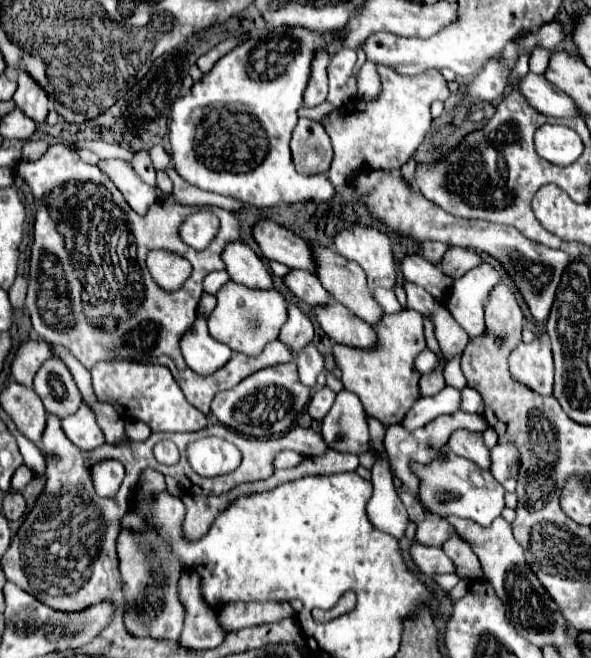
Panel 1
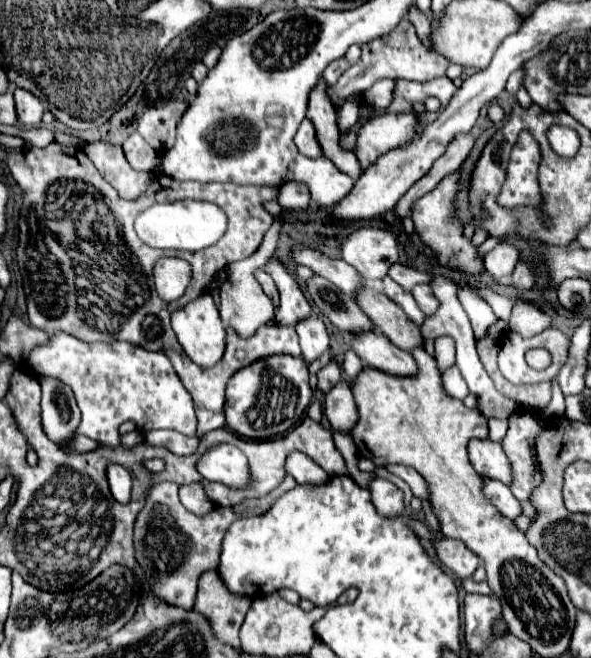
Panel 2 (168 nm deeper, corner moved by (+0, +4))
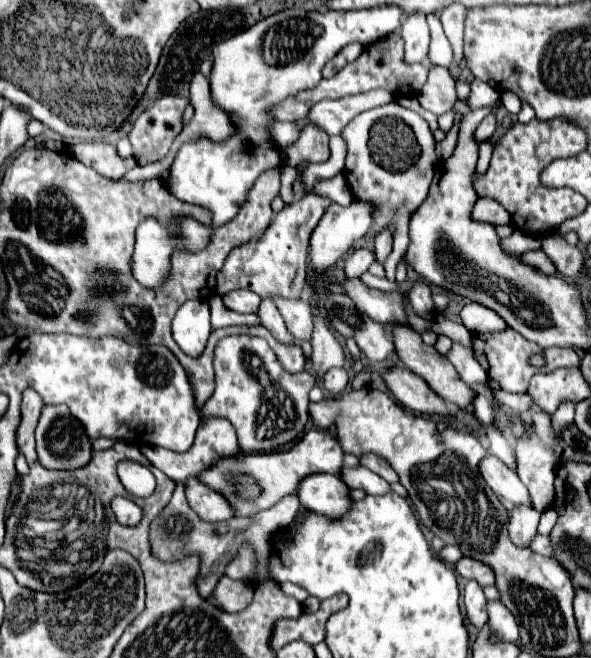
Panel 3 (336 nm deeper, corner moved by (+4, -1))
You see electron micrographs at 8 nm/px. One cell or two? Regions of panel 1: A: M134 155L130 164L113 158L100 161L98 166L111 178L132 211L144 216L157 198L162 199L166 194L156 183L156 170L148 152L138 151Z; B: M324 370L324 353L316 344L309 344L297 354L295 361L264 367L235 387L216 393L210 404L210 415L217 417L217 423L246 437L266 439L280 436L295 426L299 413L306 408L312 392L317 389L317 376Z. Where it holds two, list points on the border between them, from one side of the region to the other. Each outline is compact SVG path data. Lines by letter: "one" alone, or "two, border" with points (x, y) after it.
A: two, border (129, 164), (152, 187), (157, 197)
B: two, border (295, 361), (299, 380), (312, 391)

